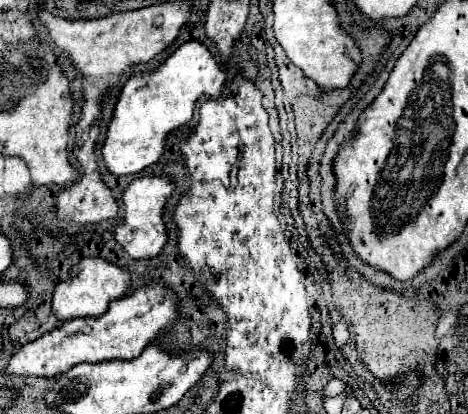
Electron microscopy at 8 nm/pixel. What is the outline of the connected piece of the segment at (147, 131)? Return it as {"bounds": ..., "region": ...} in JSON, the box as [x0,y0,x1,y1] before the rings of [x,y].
{"bounds":[102,41,226,177],"region":[[[188,41],[182,47],[178,47],[176,53],[170,55],[156,71],[132,75],[126,81],[126,85],[118,97],[118,103],[114,109],[114,119],[108,127],[108,137],[102,147],[102,155],[104,155],[104,163],[108,167],[108,171],[120,177],[120,175],[140,173],[142,169],[156,163],[166,151],[168,135],[172,135],[174,131],[178,131],[180,127],[184,127],[186,123],[192,121],[196,101],[202,97],[208,97],[208,99],[218,97],[224,91],[224,85],[226,85],[226,69],[216,61],[216,57],[210,53],[210,49],[206,45],[202,45],[200,41]]]}

